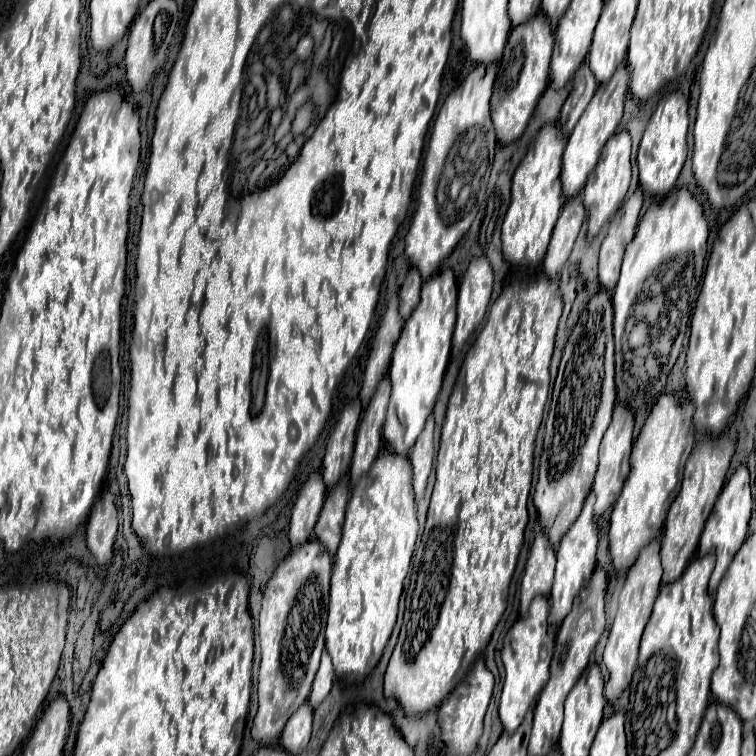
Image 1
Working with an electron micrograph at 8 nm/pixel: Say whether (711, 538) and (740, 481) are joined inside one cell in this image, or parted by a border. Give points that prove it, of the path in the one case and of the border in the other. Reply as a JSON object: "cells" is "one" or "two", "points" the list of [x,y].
{"cells":"one","points":[[719,538],[731,513]]}

